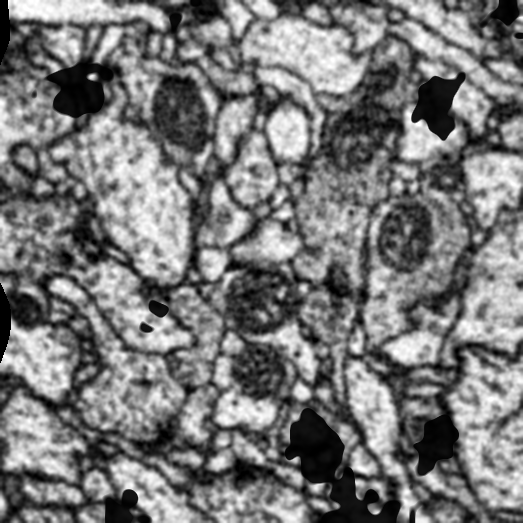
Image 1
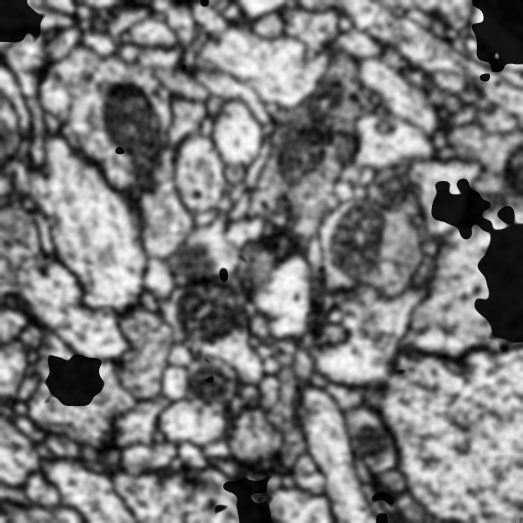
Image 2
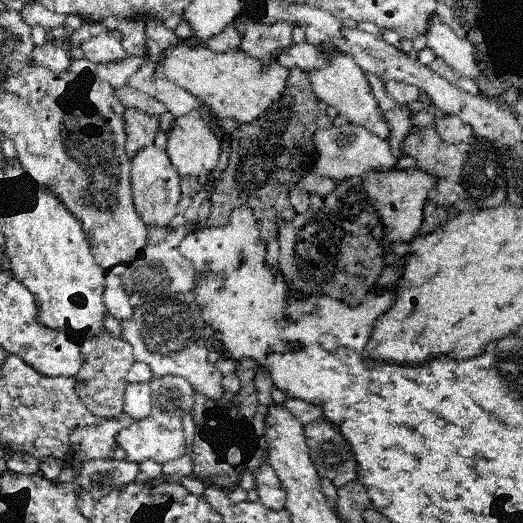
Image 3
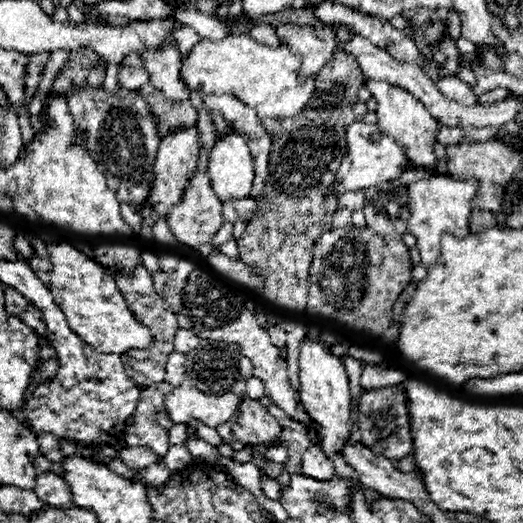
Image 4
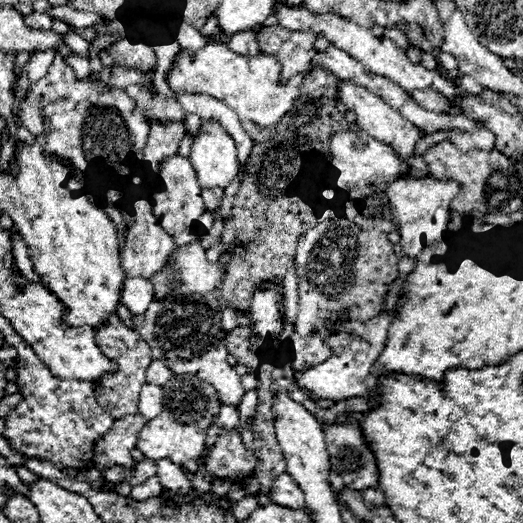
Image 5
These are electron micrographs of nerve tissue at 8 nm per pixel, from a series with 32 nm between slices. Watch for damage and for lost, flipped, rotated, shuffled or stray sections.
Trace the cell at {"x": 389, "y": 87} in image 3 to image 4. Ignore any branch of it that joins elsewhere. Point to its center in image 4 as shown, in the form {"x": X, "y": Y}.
{"x": 453, "y": 89}

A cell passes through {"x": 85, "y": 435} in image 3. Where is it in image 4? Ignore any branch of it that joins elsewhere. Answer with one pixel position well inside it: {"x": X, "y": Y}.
{"x": 143, "y": 430}

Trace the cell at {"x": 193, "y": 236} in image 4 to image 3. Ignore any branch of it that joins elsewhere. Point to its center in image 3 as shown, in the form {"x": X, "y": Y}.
{"x": 155, "y": 182}

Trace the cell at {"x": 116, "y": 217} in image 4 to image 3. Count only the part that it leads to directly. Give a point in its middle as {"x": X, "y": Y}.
{"x": 48, "y": 252}

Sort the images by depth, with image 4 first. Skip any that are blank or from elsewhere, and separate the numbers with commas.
4, 1, 5, 2, 3

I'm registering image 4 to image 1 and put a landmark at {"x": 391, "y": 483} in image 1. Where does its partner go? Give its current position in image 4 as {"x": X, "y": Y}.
{"x": 342, "y": 486}

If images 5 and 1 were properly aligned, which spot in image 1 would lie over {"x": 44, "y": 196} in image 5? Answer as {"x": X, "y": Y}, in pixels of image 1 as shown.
{"x": 118, "y": 167}

